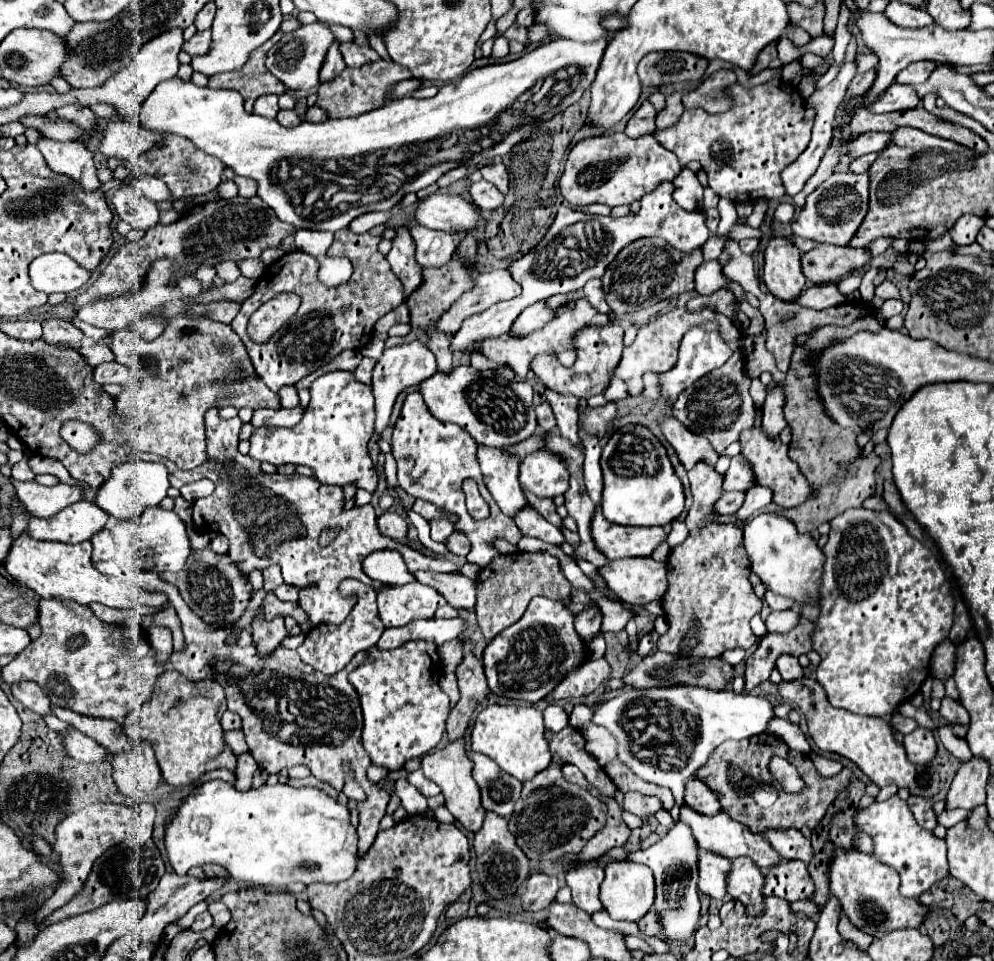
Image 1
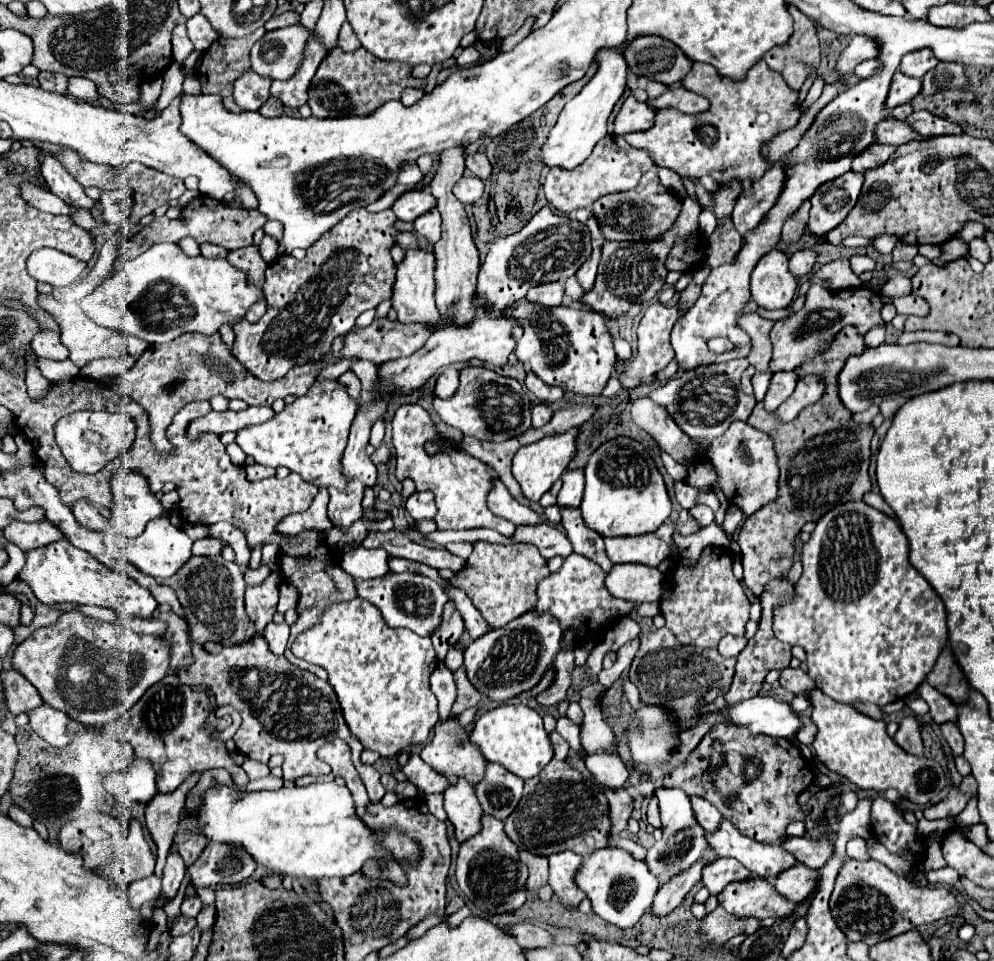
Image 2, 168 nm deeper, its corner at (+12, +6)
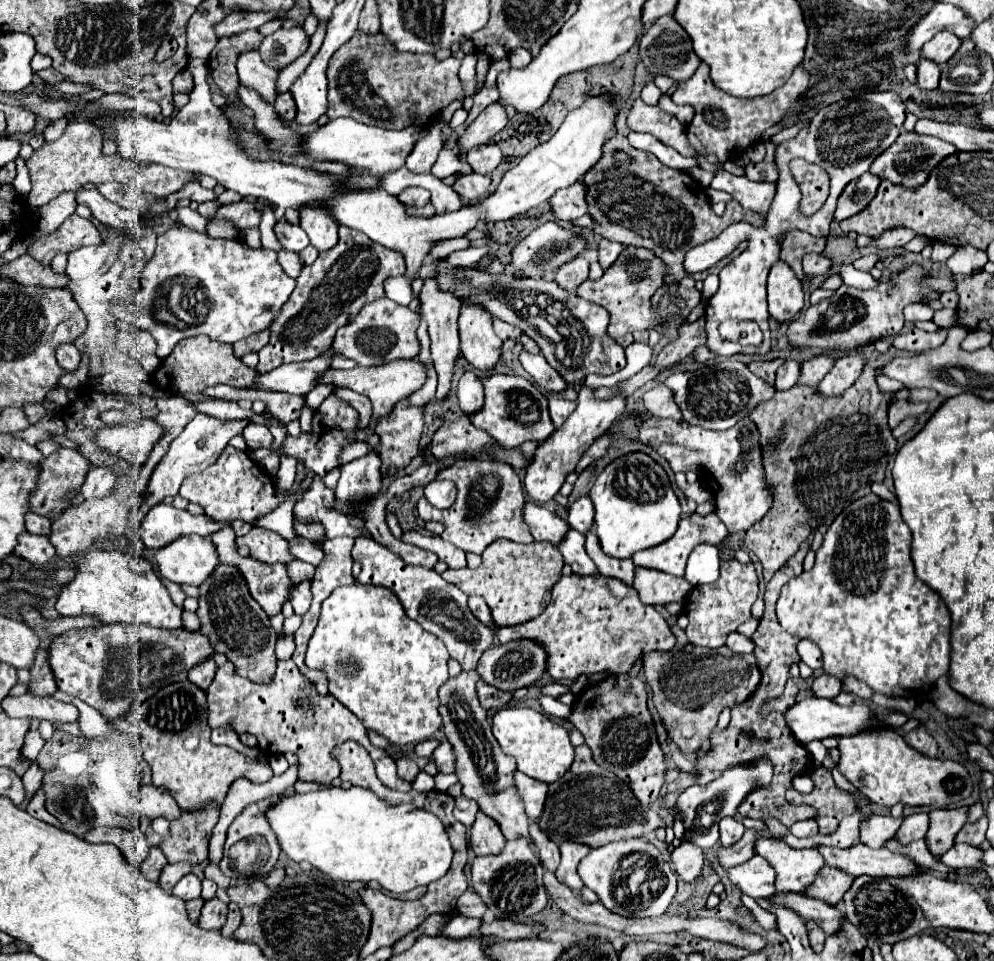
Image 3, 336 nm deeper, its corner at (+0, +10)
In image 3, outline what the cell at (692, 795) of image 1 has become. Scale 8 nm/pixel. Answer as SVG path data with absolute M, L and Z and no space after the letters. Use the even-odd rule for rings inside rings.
M734 816L720 820L720 844L722 846L732 846L734 842L742 838L742 834L744 834L744 826Z

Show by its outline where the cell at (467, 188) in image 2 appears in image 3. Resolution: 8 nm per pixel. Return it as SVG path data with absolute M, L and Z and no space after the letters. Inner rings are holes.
M468 174L468 176L460 176L452 188L464 198L464 200L476 200L482 198L484 194L488 194L488 186L490 186L490 176L482 176L482 174Z

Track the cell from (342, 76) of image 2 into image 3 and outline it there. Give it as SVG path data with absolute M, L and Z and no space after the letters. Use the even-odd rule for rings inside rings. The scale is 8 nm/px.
M356 32L344 48L338 48L328 64L328 118L350 116L362 124L400 130L414 116L430 124L432 112L446 108L454 98L464 98L458 80L460 60L450 56L438 62L432 54L396 52L382 34L368 36Z

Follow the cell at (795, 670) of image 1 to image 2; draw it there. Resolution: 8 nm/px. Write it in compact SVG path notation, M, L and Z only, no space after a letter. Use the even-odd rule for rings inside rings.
M800 668L780 670L780 684L782 684L782 688L790 690L792 694L804 694L804 692L812 692L816 688L814 680Z

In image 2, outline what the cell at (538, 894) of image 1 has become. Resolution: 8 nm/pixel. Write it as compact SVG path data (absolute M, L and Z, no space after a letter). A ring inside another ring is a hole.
M520 850L520 860L530 870L526 888L532 890L532 892L538 892L542 886L546 886L546 882L548 882L548 858L536 856L536 854L528 852L528 850Z

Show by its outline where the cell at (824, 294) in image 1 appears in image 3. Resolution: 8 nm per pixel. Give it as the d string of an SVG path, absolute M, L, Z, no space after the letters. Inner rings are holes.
M868 254L868 256L862 256L862 258L858 258L852 266L854 268L858 268L858 270L862 270L862 272L870 272L872 268L874 268L874 264L876 264L876 260L878 260L880 256L876 256L876 254Z

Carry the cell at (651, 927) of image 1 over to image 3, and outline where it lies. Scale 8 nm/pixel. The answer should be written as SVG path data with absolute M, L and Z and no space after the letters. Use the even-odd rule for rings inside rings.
M746 830L744 836L732 848L720 848L718 854L716 854L720 866L724 870L728 870L728 868L738 866L738 864L746 862L748 858L752 858L754 856L754 842L756 842L758 836L760 834L756 830Z

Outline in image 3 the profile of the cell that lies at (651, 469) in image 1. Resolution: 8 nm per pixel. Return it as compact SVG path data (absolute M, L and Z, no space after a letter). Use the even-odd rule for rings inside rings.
M630 452L612 460L596 478L590 498L596 508L594 532L608 556L630 558L634 552L656 546L674 536L680 522L680 502L666 470L646 452Z

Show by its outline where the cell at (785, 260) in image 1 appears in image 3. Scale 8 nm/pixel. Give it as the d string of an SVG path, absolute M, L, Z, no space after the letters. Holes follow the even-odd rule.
M778 260L768 276L768 310L778 322L794 320L804 306L804 286L800 278Z

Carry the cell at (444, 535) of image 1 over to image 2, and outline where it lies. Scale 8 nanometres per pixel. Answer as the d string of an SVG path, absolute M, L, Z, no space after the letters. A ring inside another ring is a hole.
M414 492L406 500L406 510L414 520L424 520L432 518L436 514L436 502L432 492Z

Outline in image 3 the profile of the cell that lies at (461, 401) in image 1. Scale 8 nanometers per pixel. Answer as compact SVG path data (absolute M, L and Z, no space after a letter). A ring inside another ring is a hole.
M488 372L482 378L482 384L486 392L484 406L478 412L468 414L468 418L476 428L486 430L500 446L516 448L526 440L542 442L554 432L554 424L548 416L548 400L532 382L522 376Z

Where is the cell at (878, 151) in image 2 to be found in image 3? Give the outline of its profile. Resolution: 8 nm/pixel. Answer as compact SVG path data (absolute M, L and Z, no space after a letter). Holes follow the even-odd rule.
M902 132L896 140L896 144L892 144L892 148L888 148L888 152L882 152L880 156L876 156L876 160L872 162L870 172L890 180L894 184L902 184L908 188L916 188L920 184L926 182L930 170L946 156L954 154L956 148L952 148L952 144L944 142L944 140L936 140L932 136L920 136L916 132Z

